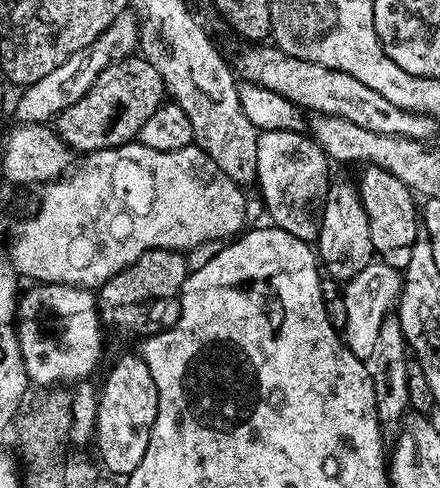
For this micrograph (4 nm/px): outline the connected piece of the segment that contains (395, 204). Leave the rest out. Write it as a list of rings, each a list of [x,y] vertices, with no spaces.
[[[375,166],[363,169],[365,172],[358,179],[360,201],[366,210],[366,218],[370,226],[372,250],[377,257],[384,259],[383,263],[389,268],[404,270],[412,256],[416,243],[416,228],[418,232],[418,204],[414,194],[394,174]]]

